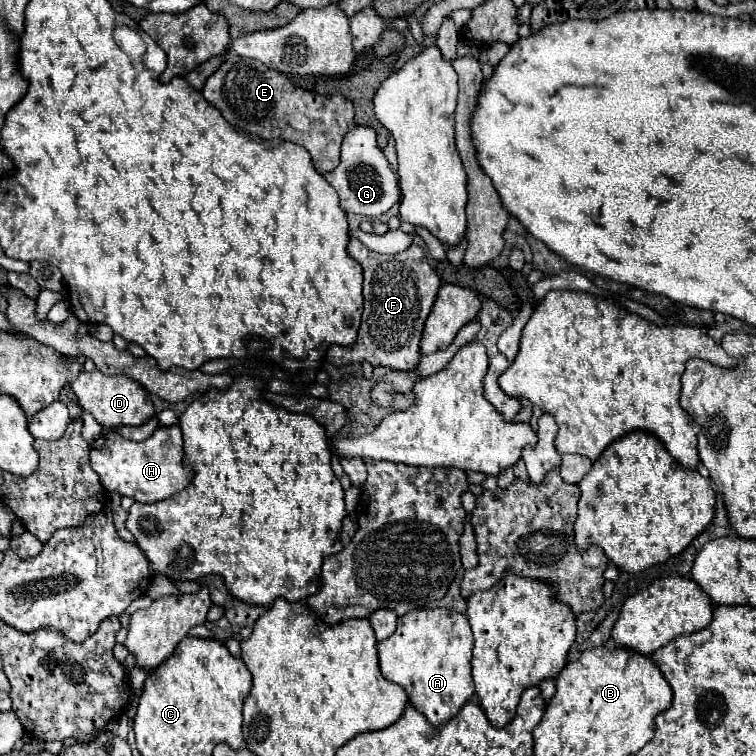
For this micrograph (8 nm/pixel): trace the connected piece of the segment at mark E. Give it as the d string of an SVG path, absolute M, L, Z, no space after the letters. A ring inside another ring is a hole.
M229 57L201 89L207 103L217 107L225 121L261 139L283 139L303 145L317 173L329 173L341 157L341 143L353 125L353 103L343 95L323 97L293 85L283 73L253 59Z

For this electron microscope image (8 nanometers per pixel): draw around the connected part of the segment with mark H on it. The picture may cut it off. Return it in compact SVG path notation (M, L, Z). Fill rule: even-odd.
M169 425L169 427L159 427L147 441L135 443L129 439L123 439L119 433L101 433L93 443L91 443L91 469L101 477L101 483L107 491L117 491L121 495L127 495L139 503L155 503L163 501L165 497L185 489L193 477L193 469L185 467L183 463L185 451L183 451L183 435L179 425Z

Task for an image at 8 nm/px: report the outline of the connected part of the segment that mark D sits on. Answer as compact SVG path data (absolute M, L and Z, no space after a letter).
M97 369L91 373L83 371L81 377L71 383L71 389L81 409L91 413L95 421L107 431L123 425L141 425L147 417L153 417L153 405L145 389L141 389L141 385L137 385L135 381L129 381L129 377L105 377L103 373L97 373Z

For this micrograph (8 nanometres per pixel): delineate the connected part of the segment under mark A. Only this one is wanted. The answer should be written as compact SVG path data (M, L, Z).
M417 609L399 617L393 637L377 645L381 675L405 689L409 703L427 717L431 725L453 719L471 699L475 685L471 679L473 633L467 617L455 609Z

